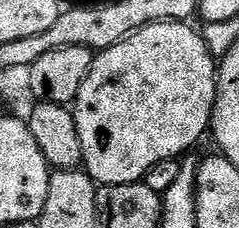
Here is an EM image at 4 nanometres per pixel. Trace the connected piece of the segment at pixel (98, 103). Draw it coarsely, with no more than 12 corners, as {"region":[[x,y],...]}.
{"region":[[188,22],[99,51],[83,169],[139,182],[209,133],[218,62]]}

